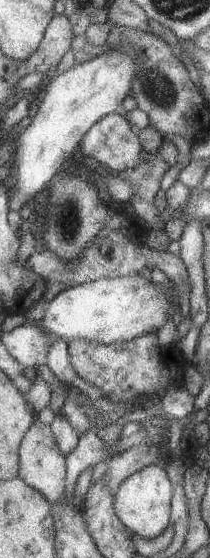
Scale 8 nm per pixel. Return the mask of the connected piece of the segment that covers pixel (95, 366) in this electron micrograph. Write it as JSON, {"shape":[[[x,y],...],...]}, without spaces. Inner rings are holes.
{"shape":[[[158,331],[142,335],[126,342],[110,344],[91,343],[74,339],[69,343],[69,360],[85,381],[96,386],[108,398],[107,406],[115,408],[121,400],[133,401],[140,395],[150,393],[162,398],[172,385],[172,376],[182,376],[182,370],[166,370],[166,358],[162,356]]]}

